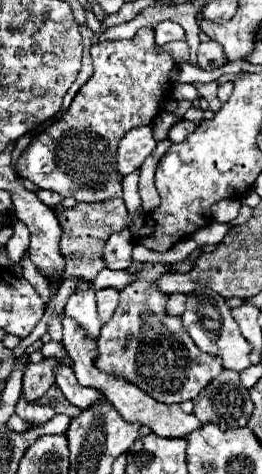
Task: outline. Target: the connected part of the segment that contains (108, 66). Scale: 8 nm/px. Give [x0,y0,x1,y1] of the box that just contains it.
[16,28,176,202]

